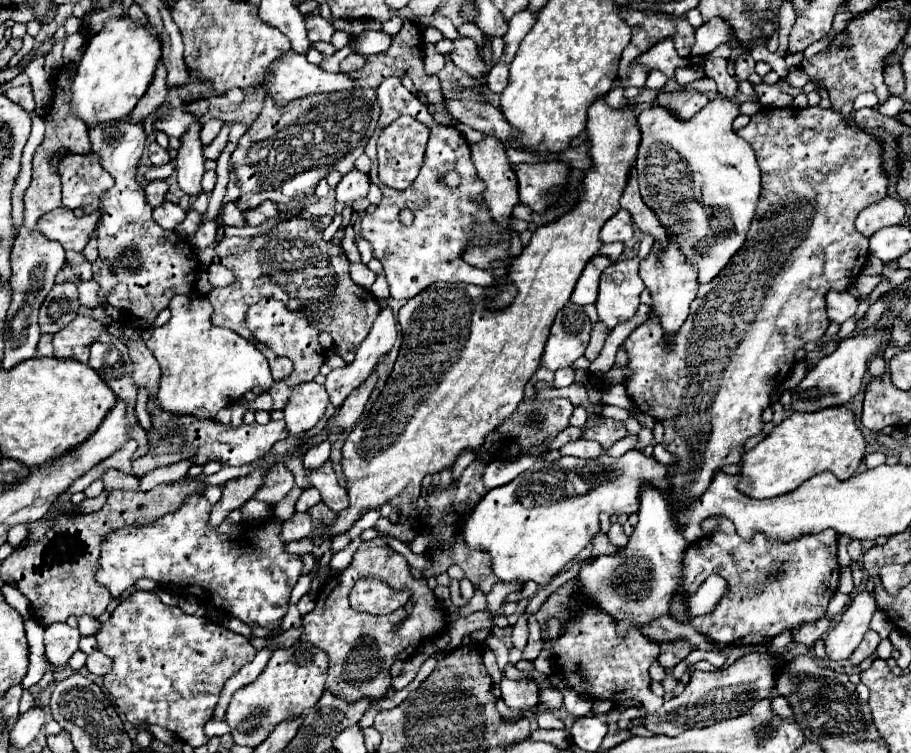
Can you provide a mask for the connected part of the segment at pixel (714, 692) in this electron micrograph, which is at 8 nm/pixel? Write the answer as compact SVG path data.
M752 652L752 654L746 654L740 660L736 660L726 670L716 670L716 672L696 670L690 674L690 682L684 686L684 690L678 696L666 700L664 706L660 708L660 712L646 714L644 726L648 730L652 730L654 734L678 736L684 730L690 730L694 726L704 728L704 726L716 724L726 718L736 718L736 716L748 712L754 702L770 696L778 664L780 664L780 656L776 656L776 654Z

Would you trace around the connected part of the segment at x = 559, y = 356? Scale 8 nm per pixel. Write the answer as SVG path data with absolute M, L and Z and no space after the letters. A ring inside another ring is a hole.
M568 302L556 314L544 346L544 354L540 358L540 366L552 372L572 366L574 360L584 354L590 340L590 330L590 318L584 308Z

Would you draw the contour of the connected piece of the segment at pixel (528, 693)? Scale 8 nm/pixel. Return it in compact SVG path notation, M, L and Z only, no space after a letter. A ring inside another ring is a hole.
M504 678L500 682L502 698L510 708L532 708L538 704L538 688L532 678L510 680Z

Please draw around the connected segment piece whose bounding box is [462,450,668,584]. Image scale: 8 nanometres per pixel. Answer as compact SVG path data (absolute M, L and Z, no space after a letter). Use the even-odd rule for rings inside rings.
M630 450L620 458L602 454L596 460L584 460L574 456L562 456L556 462L540 462L536 468L522 472L506 486L498 486L486 492L476 504L472 516L464 522L462 534L468 548L484 550L490 556L492 570L500 582L536 582L546 584L556 576L600 530L600 514L630 514L638 510L638 492L644 482L654 484L662 492L668 490L666 466L658 464L652 456L644 456L638 450Z

